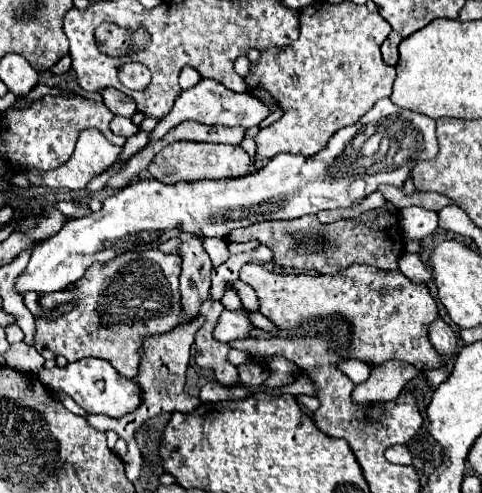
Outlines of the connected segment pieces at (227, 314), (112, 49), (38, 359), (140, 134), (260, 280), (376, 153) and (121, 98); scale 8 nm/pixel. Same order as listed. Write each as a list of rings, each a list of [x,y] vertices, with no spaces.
[[[223,311],[217,319],[213,335],[221,343],[229,343],[233,339],[245,339],[251,335],[251,321],[243,311]]]
[[[104,23],[95,30],[95,41],[101,53],[111,57],[123,57],[127,55],[127,47],[131,43],[135,42],[135,47],[141,47],[143,43],[149,43],[150,35],[141,26],[130,33],[116,24]]]
[[[15,343],[9,345],[9,351],[3,353],[3,359],[9,367],[15,367],[19,371],[39,371],[45,363],[45,359],[27,343]]]
[[[137,131],[133,137],[127,139],[121,155],[117,157],[117,163],[119,163],[119,161],[127,161],[129,157],[133,157],[133,155],[135,155],[137,151],[141,151],[147,143],[149,143],[149,133],[147,133],[147,131]]]
[[[247,263],[239,271],[239,279],[247,285],[251,285],[257,293],[259,299],[259,313],[265,315],[273,325],[279,329],[293,329],[301,321],[315,319],[315,317],[331,317],[331,315],[341,315],[349,321],[353,329],[351,337],[351,349],[349,355],[355,359],[365,361],[367,365],[381,365],[389,359],[399,359],[405,363],[415,365],[417,369],[439,369],[443,367],[441,355],[431,347],[427,339],[427,329],[429,323],[435,321],[437,315],[437,303],[429,295],[427,285],[415,285],[411,283],[401,271],[381,271],[369,265],[353,265],[345,269],[343,273],[337,275],[279,275],[267,271],[263,265],[257,263]]]
[[[381,99],[365,117],[337,131],[329,143],[311,157],[279,153],[255,175],[231,181],[165,185],[157,179],[147,179],[131,183],[105,199],[99,213],[67,221],[59,233],[37,243],[27,269],[17,279],[17,291],[63,291],[67,285],[81,279],[91,263],[105,263],[123,251],[157,249],[167,239],[179,237],[179,231],[223,239],[227,231],[251,223],[295,219],[321,209],[351,207],[361,203],[383,183],[403,187],[405,179],[411,175],[411,167],[415,167],[419,159],[435,157],[437,149],[435,121],[431,117],[403,111],[389,99]]]
[[[107,89],[107,91],[101,91],[103,95],[103,103],[109,107],[109,111],[113,115],[121,115],[121,117],[133,117],[137,113],[137,107],[133,103],[131,97],[123,95],[121,91],[115,91],[115,89]]]

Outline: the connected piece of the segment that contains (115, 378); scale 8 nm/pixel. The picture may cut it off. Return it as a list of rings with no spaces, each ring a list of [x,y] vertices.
[[[81,359],[81,361],[69,363],[65,367],[41,369],[37,373],[37,377],[47,389],[65,391],[87,413],[103,413],[113,419],[119,419],[127,413],[133,413],[141,403],[141,389],[137,385],[137,381],[133,381],[125,375],[119,375],[117,369],[105,359]]]

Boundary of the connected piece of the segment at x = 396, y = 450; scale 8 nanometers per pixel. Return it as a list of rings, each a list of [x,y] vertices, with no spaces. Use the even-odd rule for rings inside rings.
[[[391,445],[385,451],[385,457],[387,457],[387,461],[391,461],[395,465],[411,465],[411,461],[413,461],[407,445]]]

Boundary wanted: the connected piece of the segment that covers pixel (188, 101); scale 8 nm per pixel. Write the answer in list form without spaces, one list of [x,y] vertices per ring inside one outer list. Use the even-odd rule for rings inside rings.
[[[201,79],[195,87],[187,89],[187,91],[181,91],[181,95],[177,97],[173,109],[169,115],[165,115],[157,127],[151,131],[151,141],[159,141],[167,131],[171,131],[171,127],[179,125],[181,121],[199,121],[199,123],[205,123],[205,125],[223,125],[223,127],[255,127],[259,125],[265,117],[269,115],[269,109],[253,95],[249,93],[235,93],[227,87],[223,87],[221,83],[215,83],[211,79]]]

